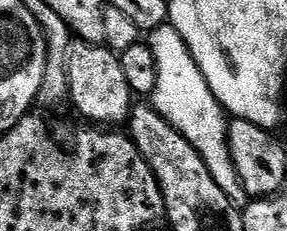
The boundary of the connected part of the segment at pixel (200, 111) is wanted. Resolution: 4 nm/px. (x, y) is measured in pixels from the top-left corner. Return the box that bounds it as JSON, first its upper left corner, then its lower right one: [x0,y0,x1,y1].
[149,23,249,206]

